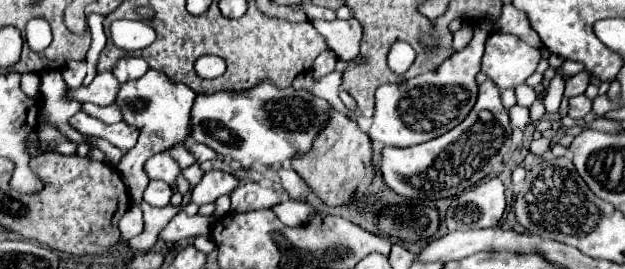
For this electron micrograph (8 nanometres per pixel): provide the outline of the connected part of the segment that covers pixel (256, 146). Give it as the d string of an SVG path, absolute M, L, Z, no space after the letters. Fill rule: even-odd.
M263 80L247 92L197 94L191 108L191 138L213 148L217 154L233 158L249 168L253 162L265 166L281 164L311 148L317 132L325 126L331 106L307 90L275 88Z

